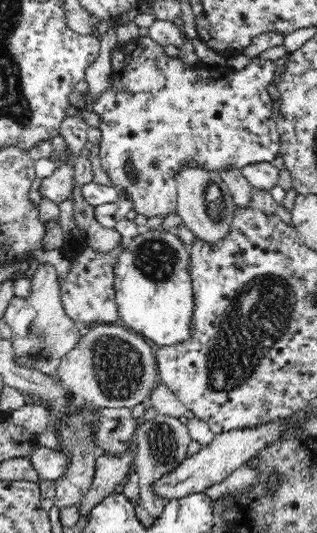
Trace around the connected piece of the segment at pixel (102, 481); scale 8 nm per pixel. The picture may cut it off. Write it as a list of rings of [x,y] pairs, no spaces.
[[[127,449],[122,456],[107,455],[99,453],[99,456],[95,460],[95,474],[93,476],[92,484],[87,491],[87,494],[84,494],[81,498],[81,502],[76,506],[79,509],[80,517],[89,516],[91,509],[102,500],[105,500],[107,496],[115,492],[115,487],[119,485],[125,476],[128,476],[128,473],[132,469],[132,464],[134,463],[134,451]]]

